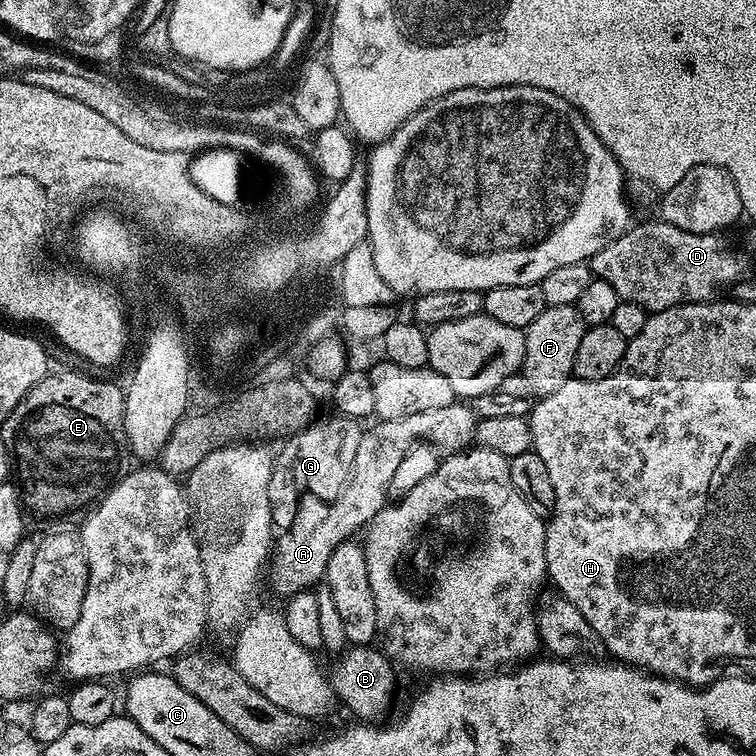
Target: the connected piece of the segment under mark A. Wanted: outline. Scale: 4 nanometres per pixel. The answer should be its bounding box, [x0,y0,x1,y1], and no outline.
[270,402,478,598]

